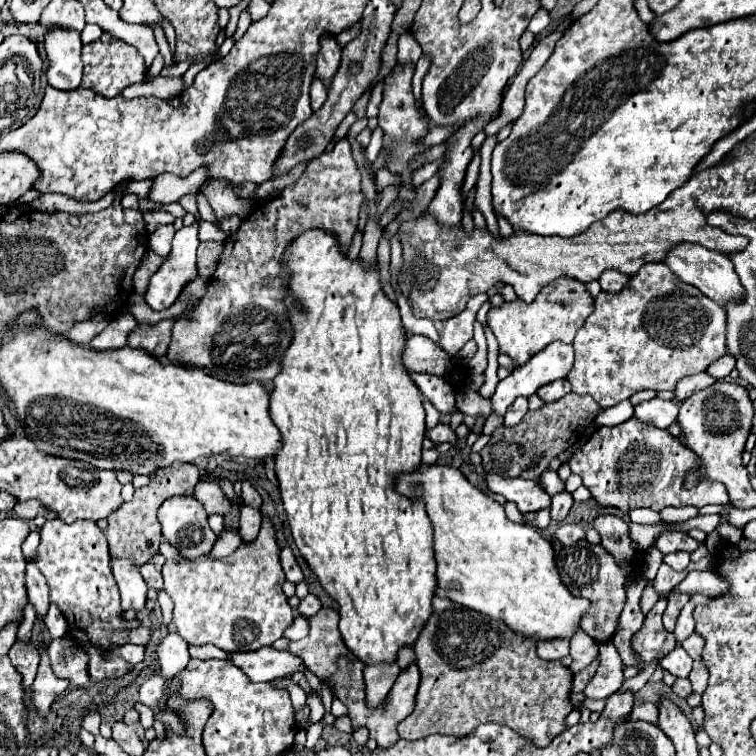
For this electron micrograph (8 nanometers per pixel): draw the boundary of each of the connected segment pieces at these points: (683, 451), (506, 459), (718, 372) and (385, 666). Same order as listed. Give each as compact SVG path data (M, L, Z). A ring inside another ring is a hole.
M633 417L617 427L599 427L583 449L569 459L569 467L581 475L583 485L603 507L619 507L621 511L649 507L659 511L667 505L703 507L709 503L729 503L729 493L723 483L699 483L695 489L685 489L683 473L693 467L693 451L667 431L645 425Z
M569 393L555 403L545 403L537 411L527 411L525 417L515 427L497 427L491 441L483 447L483 469L485 473L495 471L507 477L521 477L537 481L539 475L549 467L549 463L565 449L573 447L583 431L595 421L601 407L587 395Z
M725 353L721 359L717 359L715 363L711 363L711 367L707 369L707 373L711 377L715 377L715 379L725 379L733 371L733 367L735 367L735 359Z
M395 661L365 665L365 685L367 685L367 705L369 707L377 707L385 699L399 671L401 669Z

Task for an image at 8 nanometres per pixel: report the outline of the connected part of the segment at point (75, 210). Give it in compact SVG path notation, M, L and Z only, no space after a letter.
M109 192L98 201L83 202L75 201L59 193L47 193L42 194L39 198L34 200L30 206L37 211L43 212L63 211L73 214L87 214L106 209L113 201L113 197L113 192Z

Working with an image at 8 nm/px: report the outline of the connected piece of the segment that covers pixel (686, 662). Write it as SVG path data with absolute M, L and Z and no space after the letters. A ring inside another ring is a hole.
M677 645L671 653L665 655L665 659L661 659L661 667L667 669L669 673L673 673L675 677L687 677L691 671L691 663L693 663L693 659L681 645Z

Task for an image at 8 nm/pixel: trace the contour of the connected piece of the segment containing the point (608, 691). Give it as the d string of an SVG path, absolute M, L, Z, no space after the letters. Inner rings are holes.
M613 641L609 643L599 643L599 665L595 675L585 687L585 697L589 699L607 699L613 695L621 683L623 683L623 673L621 673L621 657L617 653Z

